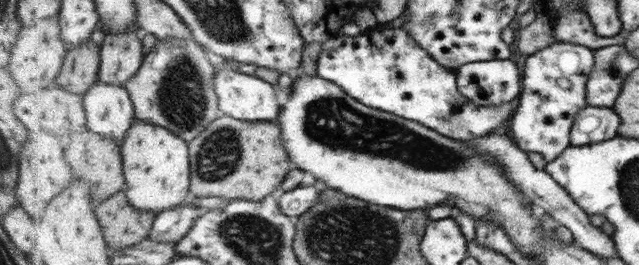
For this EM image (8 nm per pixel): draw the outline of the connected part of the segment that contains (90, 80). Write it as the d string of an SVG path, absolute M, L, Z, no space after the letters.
M95 41L70 47L57 81L66 90L84 95L100 77L100 48Z

